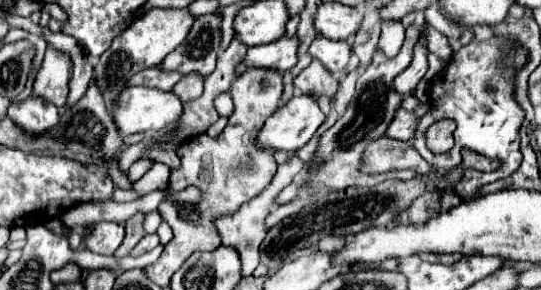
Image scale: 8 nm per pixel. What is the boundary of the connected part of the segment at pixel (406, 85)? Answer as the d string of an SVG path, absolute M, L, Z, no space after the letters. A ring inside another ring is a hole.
M421 34L421 40L419 40L417 46L415 46L411 64L409 64L409 66L395 78L395 82L393 82L397 94L401 94L403 98L415 92L419 80L421 80L421 78L425 76L425 72L427 72L427 50L423 48L423 42L425 42L425 36Z

